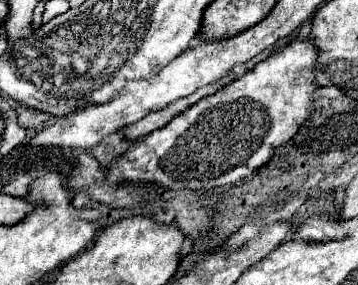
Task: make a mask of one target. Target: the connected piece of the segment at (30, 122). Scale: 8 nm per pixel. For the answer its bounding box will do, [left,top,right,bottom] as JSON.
[16,104,50,128]

